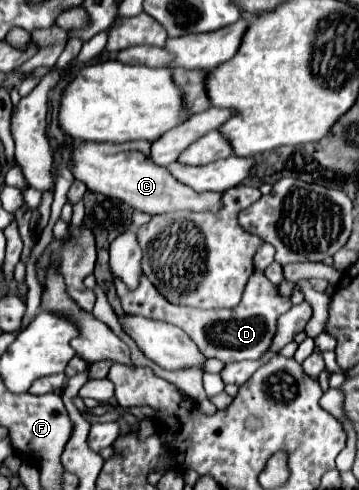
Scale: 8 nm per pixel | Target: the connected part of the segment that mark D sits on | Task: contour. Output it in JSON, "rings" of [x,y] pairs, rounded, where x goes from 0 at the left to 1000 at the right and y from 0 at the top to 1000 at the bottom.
{"rings":[[[710,551],[699,559],[699,567],[682,584],[682,600],[677,600],[671,620],[660,629],[643,629],[643,633],[638,629],[565,633],[565,629],[526,629],[526,624],[476,620],[460,604],[448,604],[437,596],[437,588],[415,576],[415,567],[404,567],[404,559],[393,563],[382,588],[359,588],[326,563],[315,563],[315,580],[320,580],[326,604],[337,608],[348,637],[359,637],[359,620],[365,620],[365,637],[376,637],[376,641],[421,645],[421,649],[499,665],[549,702],[554,718],[571,731],[610,731],[627,743],[632,739],[671,739],[671,735],[721,735],[727,722],[749,710],[749,702],[760,694],[772,649],[816,624],[811,612],[783,608],[772,600],[772,584],[755,580],[727,551]]]}

